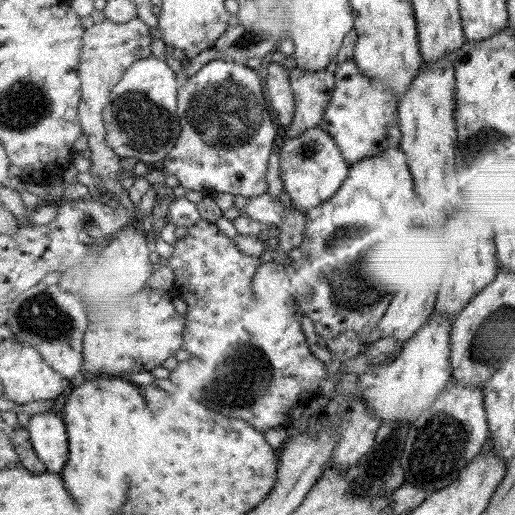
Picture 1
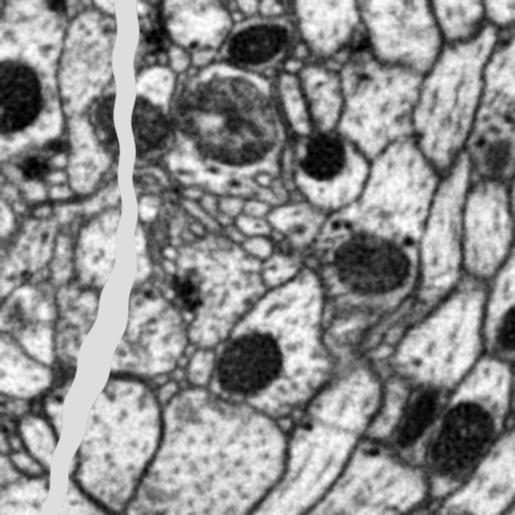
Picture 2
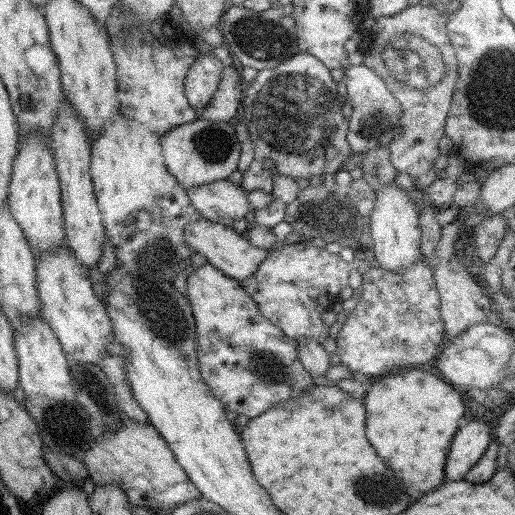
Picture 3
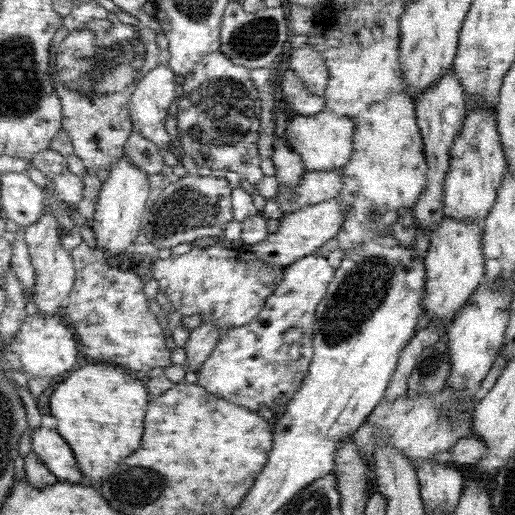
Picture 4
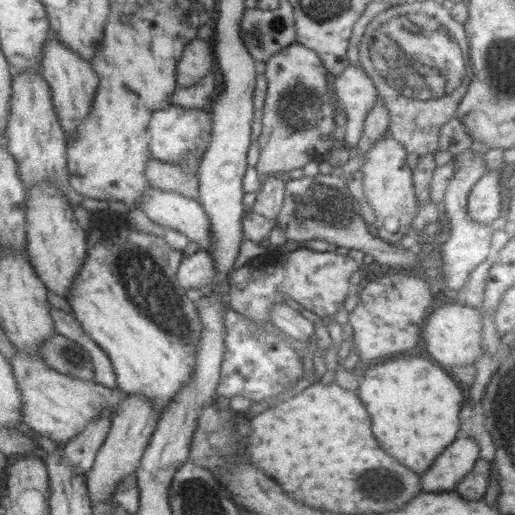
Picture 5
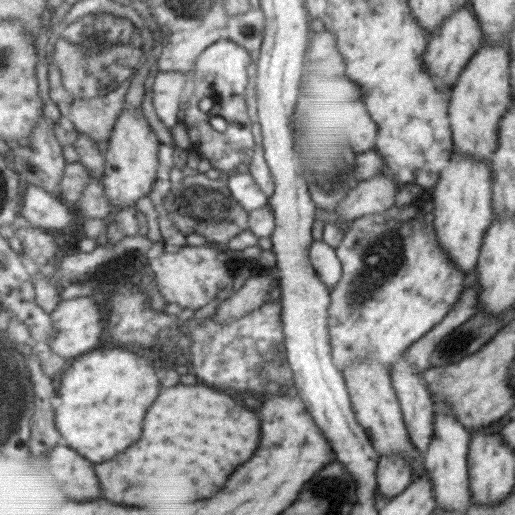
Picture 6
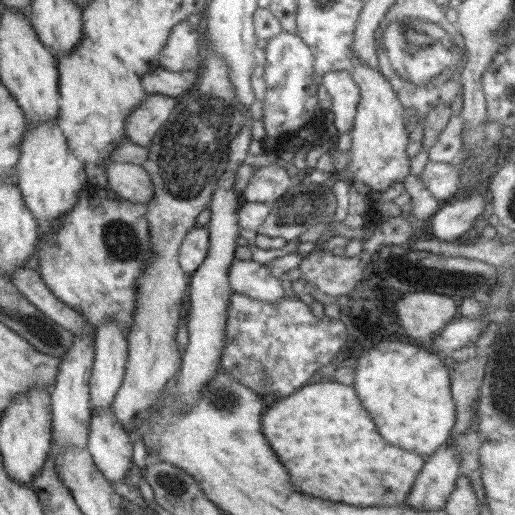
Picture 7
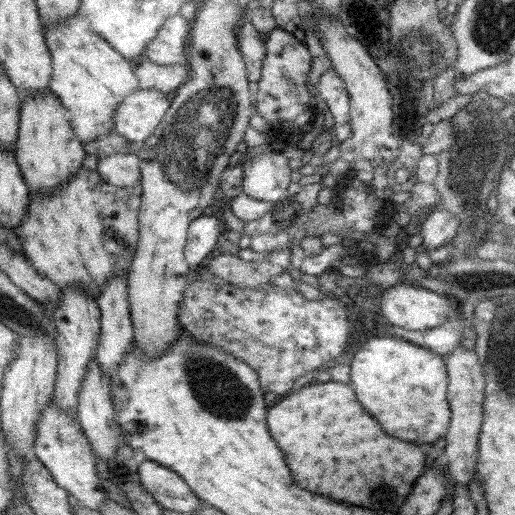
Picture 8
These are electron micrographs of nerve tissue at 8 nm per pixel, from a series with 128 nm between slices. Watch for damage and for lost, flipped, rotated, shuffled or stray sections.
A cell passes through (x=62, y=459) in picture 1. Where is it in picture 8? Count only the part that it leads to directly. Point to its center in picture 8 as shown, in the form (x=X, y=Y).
(x=430, y=491)

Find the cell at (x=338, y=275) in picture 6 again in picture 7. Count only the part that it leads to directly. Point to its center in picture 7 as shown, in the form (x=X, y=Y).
(x=194, y=247)

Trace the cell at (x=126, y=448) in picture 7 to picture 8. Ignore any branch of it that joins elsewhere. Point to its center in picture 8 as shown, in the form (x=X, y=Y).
(x=95, y=411)

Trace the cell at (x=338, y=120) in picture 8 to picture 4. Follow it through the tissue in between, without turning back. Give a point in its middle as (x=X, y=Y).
(x=148, y=108)

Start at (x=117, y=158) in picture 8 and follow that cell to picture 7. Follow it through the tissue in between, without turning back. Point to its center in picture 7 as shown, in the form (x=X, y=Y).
(x=130, y=182)

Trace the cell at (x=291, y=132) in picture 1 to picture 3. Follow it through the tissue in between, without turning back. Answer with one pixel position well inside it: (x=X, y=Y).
(x=201, y=82)

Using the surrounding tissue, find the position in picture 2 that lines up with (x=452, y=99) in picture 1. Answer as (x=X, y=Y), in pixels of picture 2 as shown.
(x=471, y=102)

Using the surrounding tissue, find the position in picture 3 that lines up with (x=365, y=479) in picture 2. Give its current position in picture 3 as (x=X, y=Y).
(x=163, y=481)

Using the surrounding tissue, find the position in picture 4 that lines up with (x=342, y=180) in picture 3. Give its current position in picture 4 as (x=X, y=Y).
(x=174, y=179)

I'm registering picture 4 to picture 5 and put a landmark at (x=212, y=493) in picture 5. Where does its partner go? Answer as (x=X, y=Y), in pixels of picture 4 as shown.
(x=302, y=493)

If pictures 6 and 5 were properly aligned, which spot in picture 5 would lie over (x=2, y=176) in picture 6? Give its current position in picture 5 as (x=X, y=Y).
(x=512, y=176)

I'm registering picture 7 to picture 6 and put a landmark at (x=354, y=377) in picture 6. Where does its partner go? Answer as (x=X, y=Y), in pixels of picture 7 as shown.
(x=160, y=377)

